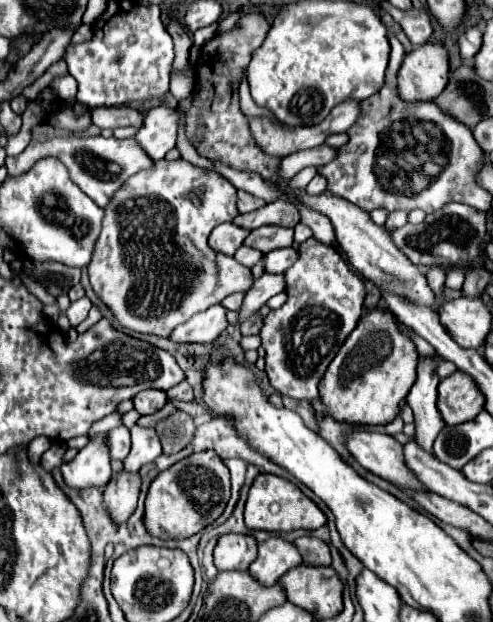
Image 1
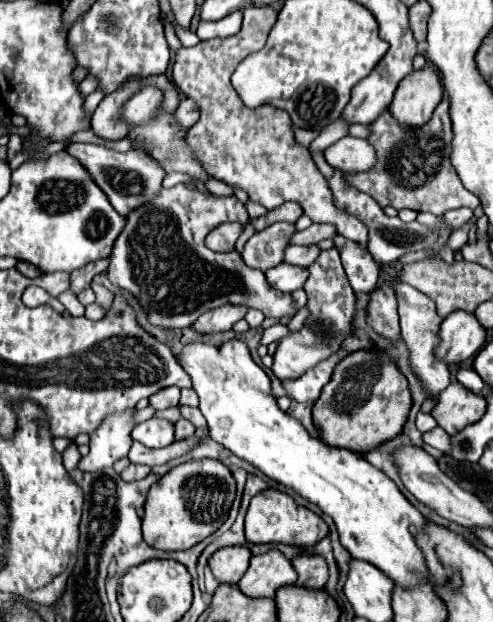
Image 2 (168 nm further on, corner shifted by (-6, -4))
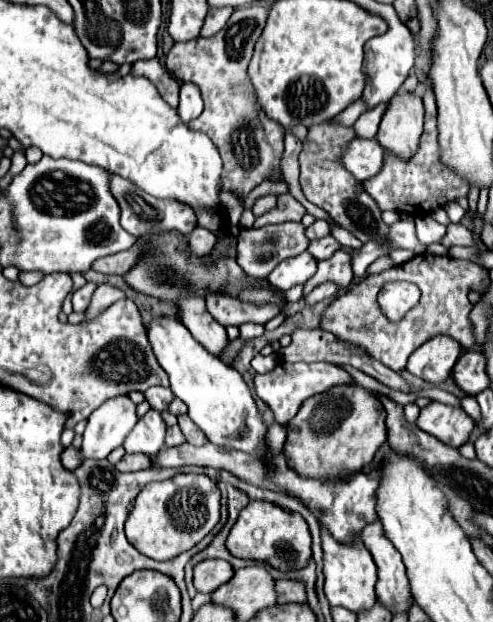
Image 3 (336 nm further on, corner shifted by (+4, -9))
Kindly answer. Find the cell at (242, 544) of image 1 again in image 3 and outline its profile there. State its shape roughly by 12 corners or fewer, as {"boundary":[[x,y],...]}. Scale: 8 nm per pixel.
{"boundary":[[224,559],[194,567],[194,587],[212,593],[228,583],[234,569]]}

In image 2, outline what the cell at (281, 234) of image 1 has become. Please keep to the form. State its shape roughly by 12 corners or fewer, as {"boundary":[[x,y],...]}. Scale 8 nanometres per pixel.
{"boundary":[[312,224],[292,236],[292,244],[318,244],[338,234],[330,224]]}

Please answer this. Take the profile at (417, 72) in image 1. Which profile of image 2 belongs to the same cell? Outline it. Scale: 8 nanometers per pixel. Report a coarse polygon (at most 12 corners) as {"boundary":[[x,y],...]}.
{"boundary":[[436,68],[412,72],[388,110],[402,126],[424,126],[442,100]]}

